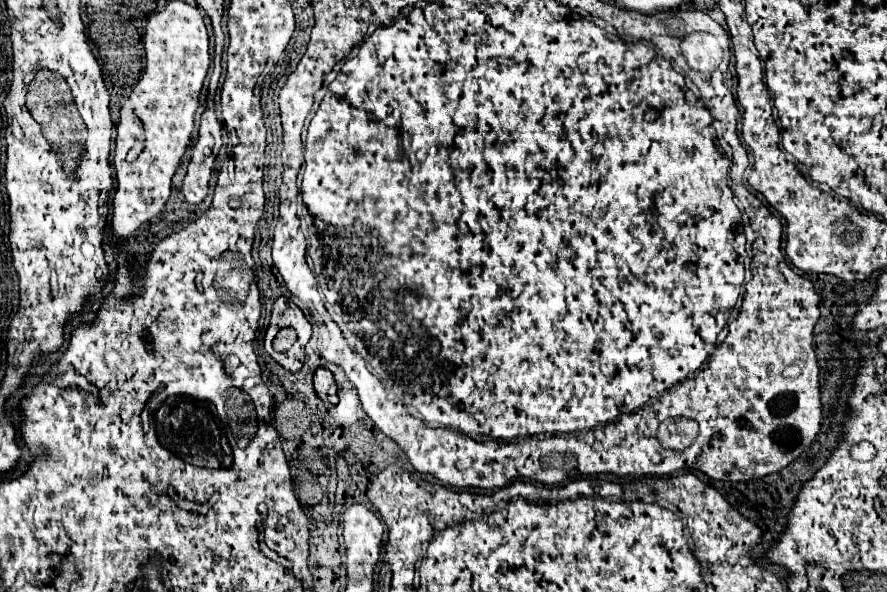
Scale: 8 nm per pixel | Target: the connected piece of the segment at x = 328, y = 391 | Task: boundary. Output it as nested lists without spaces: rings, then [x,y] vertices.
[[[316,368],[316,372],[314,372],[314,390],[316,390],[316,394],[322,402],[330,402],[330,404],[338,402],[336,382],[334,382],[334,376],[332,376],[330,370]]]

